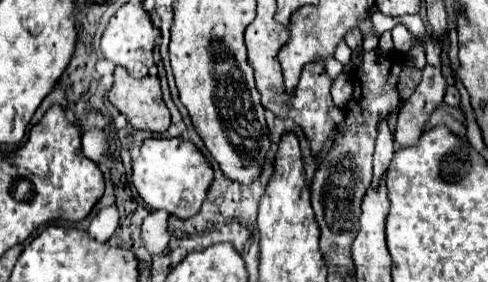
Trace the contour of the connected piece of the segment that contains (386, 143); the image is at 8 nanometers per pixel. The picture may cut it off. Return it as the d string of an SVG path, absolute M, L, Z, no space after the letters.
M387 119L379 121L377 139L375 139L375 155L373 155L373 183L377 185L381 175L387 171L391 157L395 153L395 137L387 125Z

